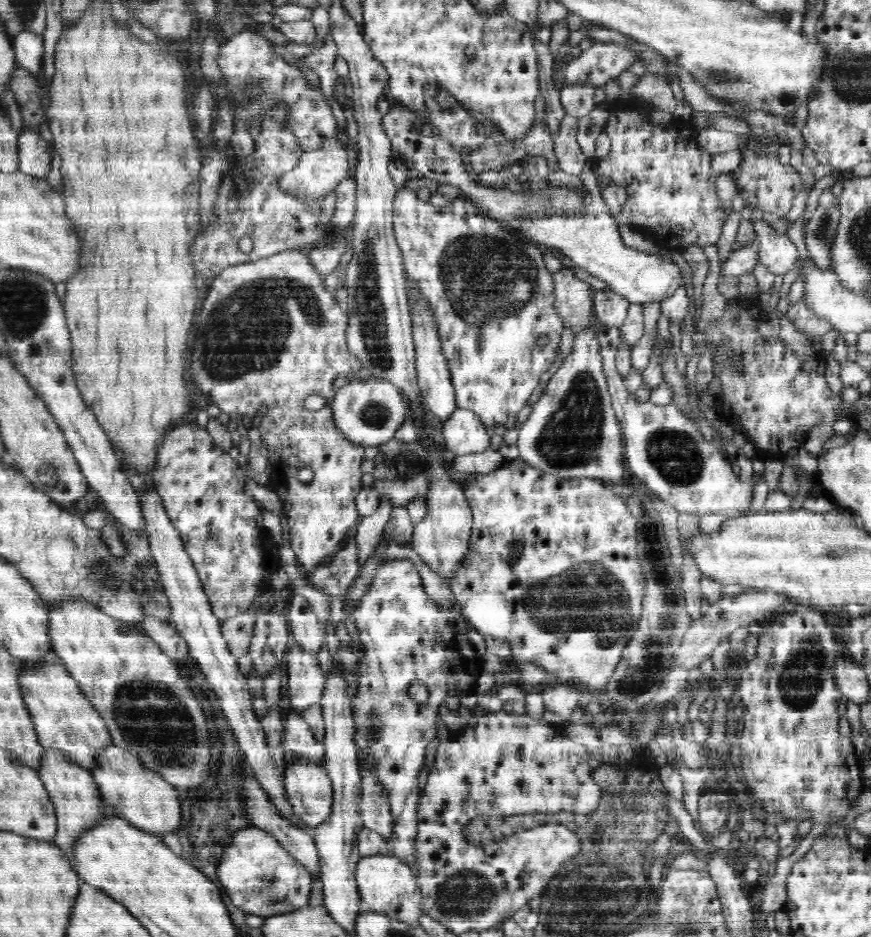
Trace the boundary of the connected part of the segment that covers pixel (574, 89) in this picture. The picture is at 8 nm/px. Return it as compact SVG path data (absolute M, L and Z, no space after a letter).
M572 84L560 90L560 100L565 114L582 118L598 106L599 88L592 84Z

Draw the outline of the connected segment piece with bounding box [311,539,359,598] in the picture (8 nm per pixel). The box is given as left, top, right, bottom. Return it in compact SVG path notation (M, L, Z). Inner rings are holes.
M355 539L350 540L331 561L315 568L311 584L332 598L344 595L358 575L358 561Z

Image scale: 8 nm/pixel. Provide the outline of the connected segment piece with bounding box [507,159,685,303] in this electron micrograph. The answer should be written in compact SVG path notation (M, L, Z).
M588 159L580 180L590 196L582 214L565 216L559 212L552 212L544 218L534 218L534 220L526 218L507 225L512 226L513 230L525 239L534 240L536 244L546 249L556 250L569 265L604 281L609 290L623 296L628 302L660 302L674 296L676 290L685 286L678 265L658 254L646 254L624 245L618 231L617 220L611 216L600 195L594 164Z

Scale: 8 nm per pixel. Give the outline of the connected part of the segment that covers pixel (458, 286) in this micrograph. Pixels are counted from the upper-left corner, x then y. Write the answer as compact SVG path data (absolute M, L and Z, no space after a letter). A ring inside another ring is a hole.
M400 189L397 191L393 203L393 233L397 240L403 258L404 273L408 273L419 282L420 290L426 297L428 304L431 304L431 311L434 312L435 324L438 324L439 340L442 341L443 355L447 357L448 370L451 372L452 384L455 390L455 403L460 408L471 409L476 413L485 426L502 425L507 429L514 429L518 425L518 412L528 404L530 396L534 394L542 374L552 366L559 352L558 344L562 338L563 322L556 314L554 308L554 281L552 272L547 268L546 261L542 262L542 252L534 244L526 244L520 238L512 236L505 228L502 230L498 226L496 219L486 218L480 214L464 214L458 216L450 212L438 212L434 210L429 202L422 202L418 198L416 191L410 189ZM539 336L547 338L547 343L543 347L536 345Z

